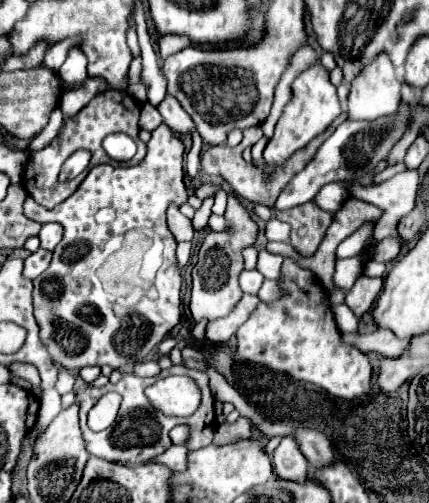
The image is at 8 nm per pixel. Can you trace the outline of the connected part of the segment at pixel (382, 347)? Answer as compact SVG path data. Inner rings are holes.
M376 327L372 333L366 335L342 333L342 339L362 353L380 353L384 357L400 357L408 347L408 339L400 339L392 331L382 327Z

